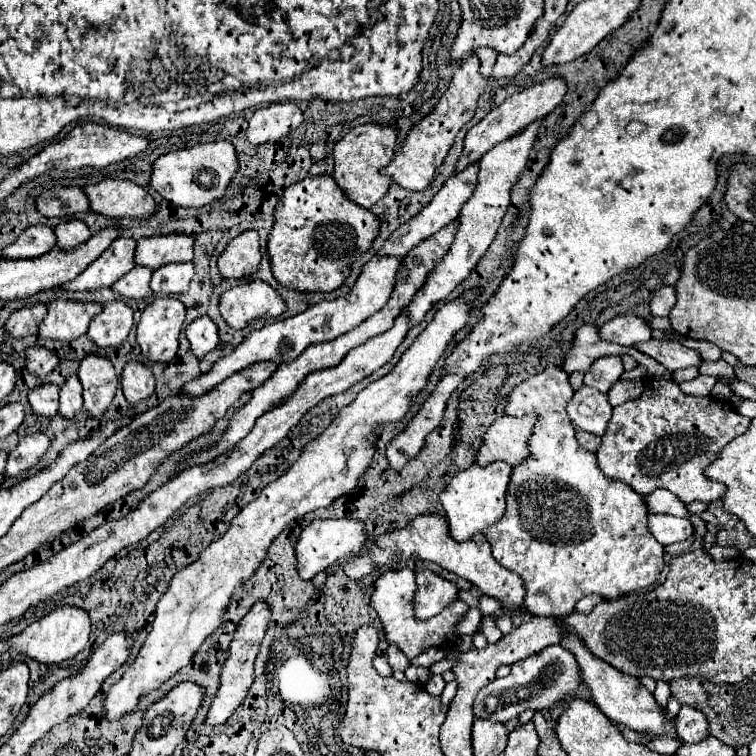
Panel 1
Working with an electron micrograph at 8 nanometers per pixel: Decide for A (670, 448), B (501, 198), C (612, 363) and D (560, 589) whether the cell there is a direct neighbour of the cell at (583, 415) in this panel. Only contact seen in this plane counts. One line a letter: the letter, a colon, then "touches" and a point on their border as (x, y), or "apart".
A: touches (607, 423)
B: apart
C: touches (595, 388)
D: touches (567, 411)

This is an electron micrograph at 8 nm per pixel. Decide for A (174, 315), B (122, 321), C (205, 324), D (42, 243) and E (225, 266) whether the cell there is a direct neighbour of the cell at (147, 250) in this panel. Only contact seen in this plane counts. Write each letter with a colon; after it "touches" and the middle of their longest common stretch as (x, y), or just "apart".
A: apart
B: apart
C: apart
D: apart
E: apart

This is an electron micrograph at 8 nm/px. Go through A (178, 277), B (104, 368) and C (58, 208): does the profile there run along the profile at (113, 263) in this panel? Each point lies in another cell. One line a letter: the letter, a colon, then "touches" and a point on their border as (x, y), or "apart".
A: apart
B: apart
C: apart

